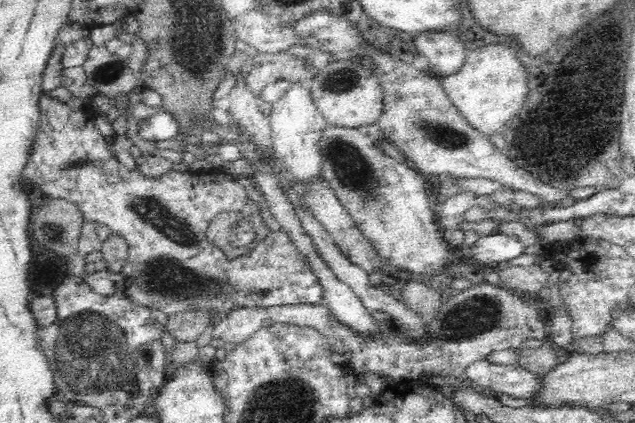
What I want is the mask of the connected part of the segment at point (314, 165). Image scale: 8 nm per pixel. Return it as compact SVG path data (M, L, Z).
M292 84L284 94L268 105L267 122L271 128L271 149L279 162L296 176L298 184L304 184L312 175L321 172L319 134L327 125L324 116L313 109L313 98L308 84Z

